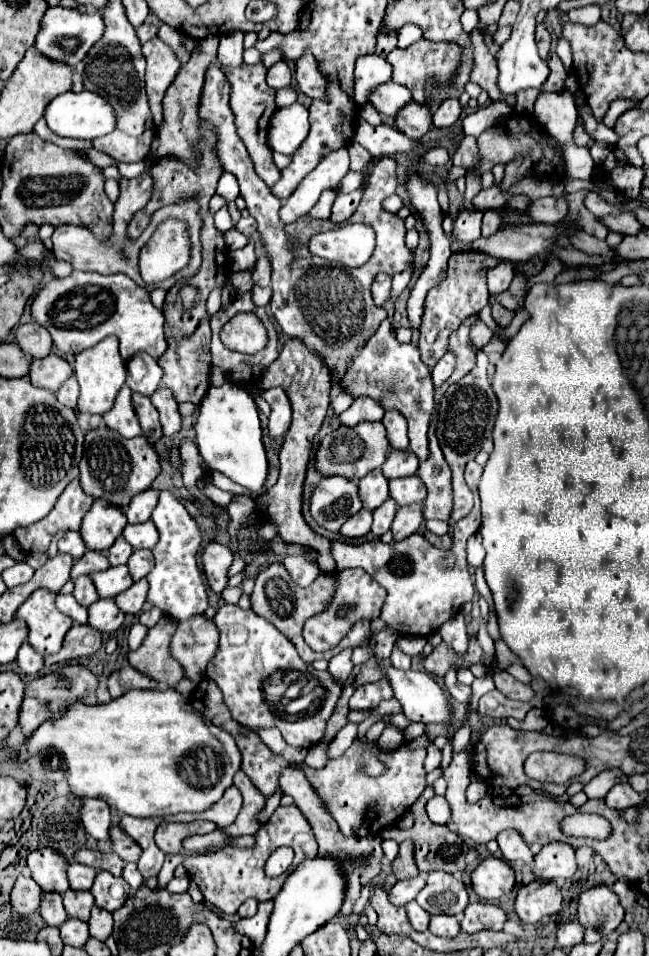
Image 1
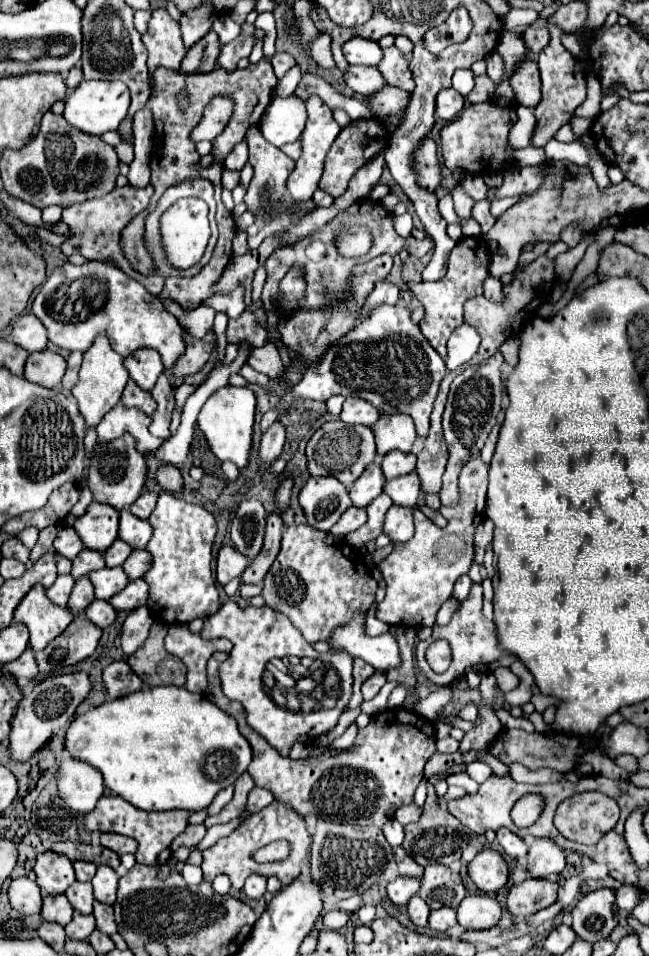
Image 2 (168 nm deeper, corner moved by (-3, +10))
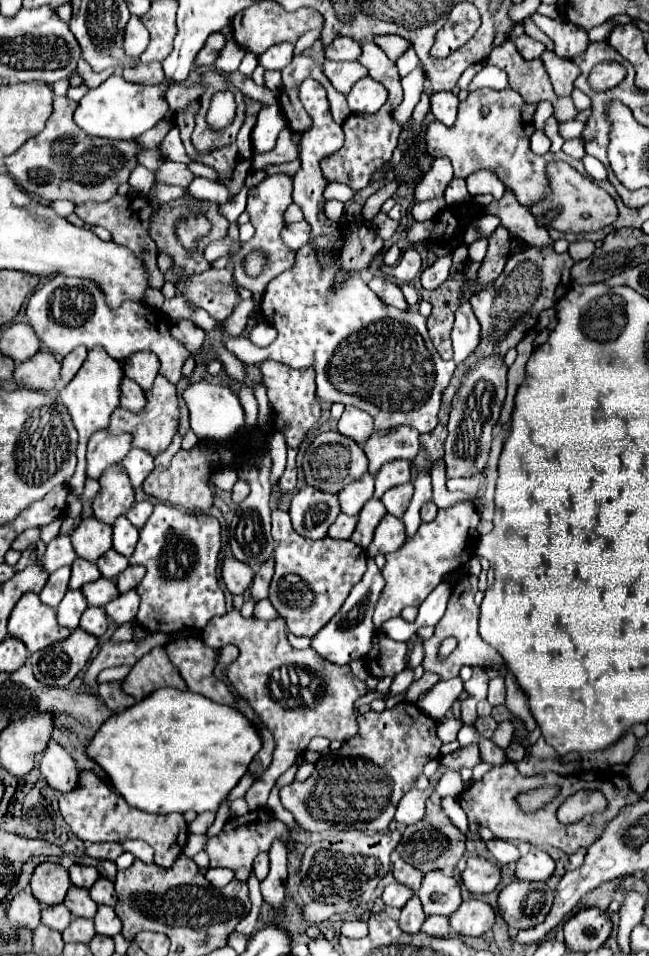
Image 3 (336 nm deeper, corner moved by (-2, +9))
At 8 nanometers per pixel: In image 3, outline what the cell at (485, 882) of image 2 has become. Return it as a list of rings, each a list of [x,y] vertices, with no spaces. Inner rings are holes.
[[[469,857],[467,867],[461,873],[463,885],[473,893],[473,895],[485,895],[491,893],[499,881],[501,881],[501,871],[495,863],[491,863],[485,857]]]

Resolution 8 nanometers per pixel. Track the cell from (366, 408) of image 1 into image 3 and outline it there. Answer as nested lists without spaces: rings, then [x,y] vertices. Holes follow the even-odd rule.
[[[347,405],[341,419],[339,419],[339,431],[343,435],[355,439],[359,445],[363,445],[373,433],[373,419],[367,411]]]

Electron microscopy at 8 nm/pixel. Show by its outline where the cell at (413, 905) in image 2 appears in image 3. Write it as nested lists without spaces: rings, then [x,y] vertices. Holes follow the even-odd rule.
[[[411,897],[407,901],[407,905],[401,909],[401,917],[399,917],[399,925],[403,931],[407,933],[417,933],[421,931],[421,925],[425,923],[427,915],[423,913],[423,907],[419,903],[419,897]]]

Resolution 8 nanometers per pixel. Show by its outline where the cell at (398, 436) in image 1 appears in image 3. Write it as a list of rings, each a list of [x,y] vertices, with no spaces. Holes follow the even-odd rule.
[[[395,427],[375,431],[363,445],[369,459],[369,473],[375,475],[383,463],[393,459],[409,459],[419,453],[419,433],[413,427]]]

